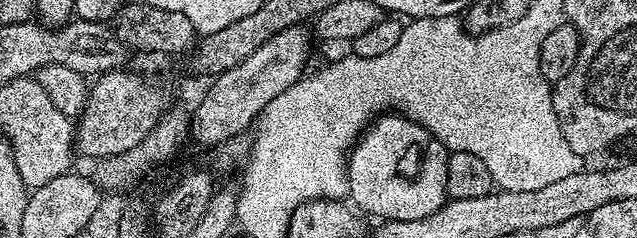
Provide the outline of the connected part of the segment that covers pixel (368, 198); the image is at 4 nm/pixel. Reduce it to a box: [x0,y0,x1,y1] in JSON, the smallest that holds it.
[348,116,449,220]

